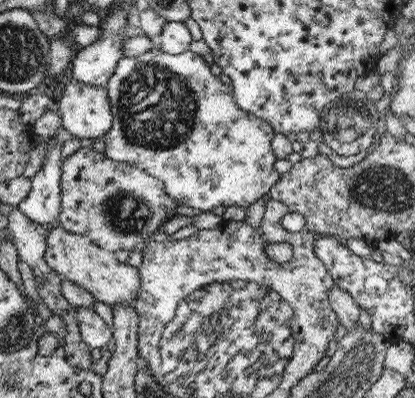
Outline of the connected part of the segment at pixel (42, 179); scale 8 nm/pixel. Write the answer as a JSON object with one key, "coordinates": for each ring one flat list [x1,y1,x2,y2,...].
{"coordinates":[[56,136,46,140,47,151,44,165,30,178,29,193,21,200,17,208,26,218,45,226,48,232,58,226,60,214,60,147,56,143]]}

